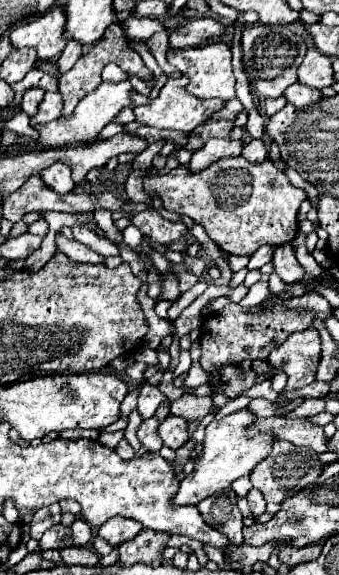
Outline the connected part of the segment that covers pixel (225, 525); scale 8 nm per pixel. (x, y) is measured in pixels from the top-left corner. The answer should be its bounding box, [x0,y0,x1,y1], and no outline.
[197,489,243,545]

